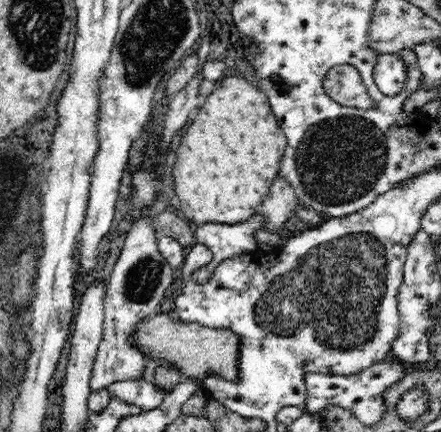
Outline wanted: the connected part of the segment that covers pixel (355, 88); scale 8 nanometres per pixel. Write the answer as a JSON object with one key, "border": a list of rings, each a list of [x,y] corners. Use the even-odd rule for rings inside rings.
{"border":[[[351,64],[330,68],[324,76],[323,87],[326,94],[339,105],[357,109],[375,107],[361,73]]]}

